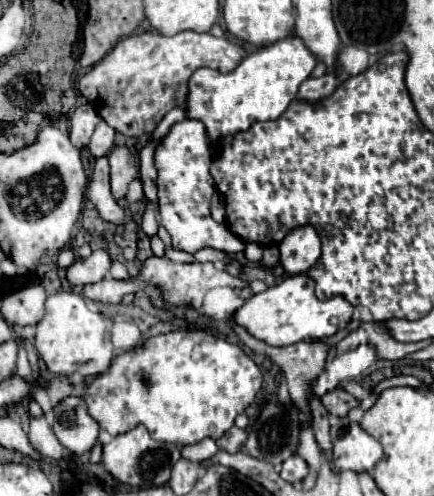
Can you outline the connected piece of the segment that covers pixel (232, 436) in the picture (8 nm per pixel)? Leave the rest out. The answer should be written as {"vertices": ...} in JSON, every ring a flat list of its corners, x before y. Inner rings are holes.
{"vertices":[[232,427,232,429,228,429,228,431,216,441,216,445,218,445,220,449,228,451,228,453,236,453,236,451,240,451,240,445,246,441,246,437,248,437,248,433,246,433,244,429]]}

